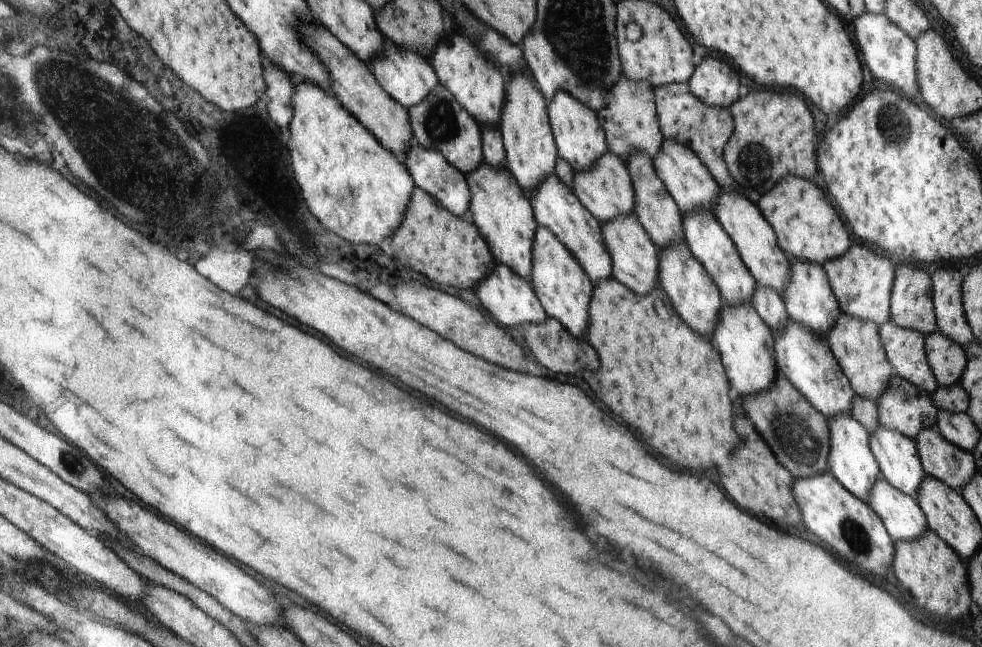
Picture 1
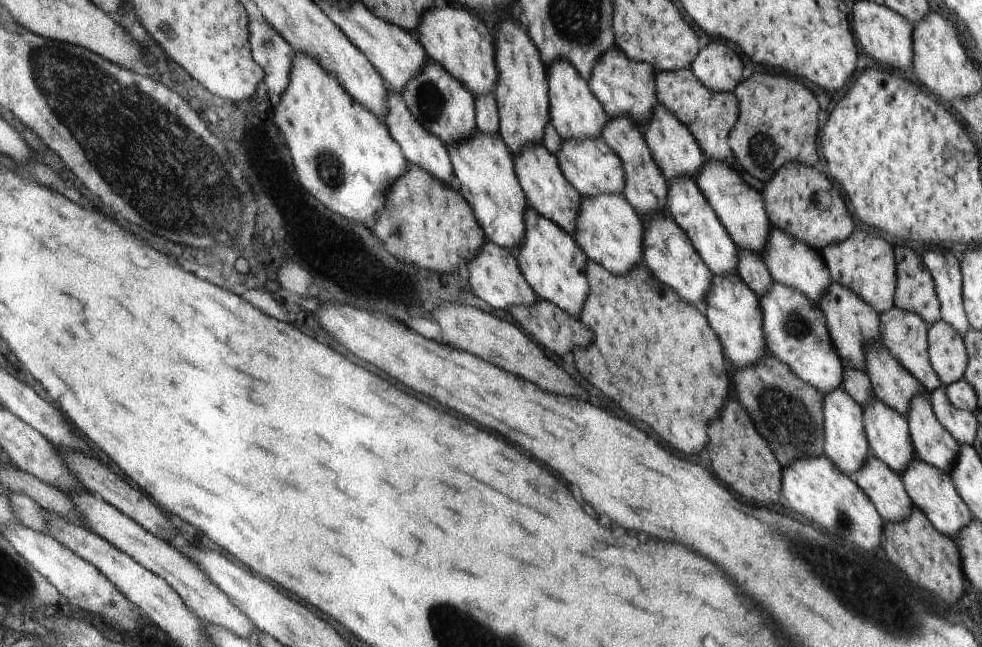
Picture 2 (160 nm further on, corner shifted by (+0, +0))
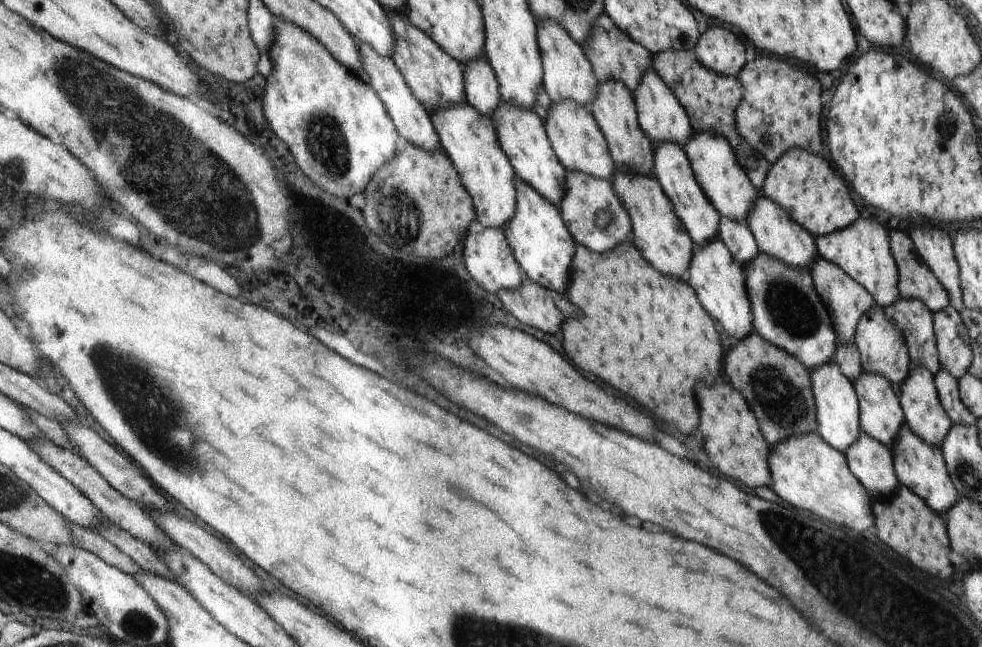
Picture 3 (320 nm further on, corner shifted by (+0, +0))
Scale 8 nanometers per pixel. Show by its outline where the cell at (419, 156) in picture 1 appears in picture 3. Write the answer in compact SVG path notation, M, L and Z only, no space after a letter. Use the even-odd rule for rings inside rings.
M358 42L358 48L362 58L364 77L385 103L386 110L393 119L394 126L397 127L401 141L411 142L426 150L440 149L440 134L434 126L432 114L425 109L425 106L422 106L413 90L410 90L409 83L405 81L404 75L393 58L378 54L374 47L365 42Z

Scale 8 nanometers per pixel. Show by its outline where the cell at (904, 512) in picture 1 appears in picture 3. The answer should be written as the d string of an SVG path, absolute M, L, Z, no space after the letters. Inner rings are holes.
M862 431L844 452L849 469L874 498L888 498L899 482L894 470L891 449Z

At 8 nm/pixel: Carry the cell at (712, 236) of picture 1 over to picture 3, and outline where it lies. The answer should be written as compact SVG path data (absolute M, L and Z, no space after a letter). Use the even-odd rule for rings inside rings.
M666 141L665 144L654 146L654 177L661 183L661 189L673 201L677 215L681 218L685 227L692 236L697 248L710 245L718 240L720 235L721 215L716 207L708 199L705 191L702 190L696 175L693 173L692 163L681 144Z

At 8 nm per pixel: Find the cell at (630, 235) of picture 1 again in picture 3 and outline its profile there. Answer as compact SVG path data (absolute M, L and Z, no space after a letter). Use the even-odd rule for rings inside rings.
M567 170L564 200L560 211L576 244L581 244L594 252L612 250L618 242L626 240L628 232L632 232L629 211L608 179Z

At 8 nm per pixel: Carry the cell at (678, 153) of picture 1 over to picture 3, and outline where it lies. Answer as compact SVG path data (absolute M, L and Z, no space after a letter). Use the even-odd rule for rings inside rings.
M650 66L650 70L644 74L642 82L632 93L636 100L637 117L640 119L641 129L649 135L652 143L662 145L666 141L670 141L681 144L683 148L692 137L692 120L689 118L689 113L685 107L681 105L677 95L673 93L665 79L653 69L653 66Z

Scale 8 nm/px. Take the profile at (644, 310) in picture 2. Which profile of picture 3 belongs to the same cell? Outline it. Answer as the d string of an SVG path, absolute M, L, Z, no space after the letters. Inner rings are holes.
M630 242L618 246L618 250L610 250L610 254L596 254L576 244L572 272L574 282L568 282L570 290L566 290L566 296L582 310L582 318L561 325L559 336L564 340L566 354L584 372L636 398L636 402L656 418L690 434L700 422L694 386L696 382L706 382L704 376L716 376L722 360L720 336L714 328L714 320L700 306L694 290L676 278L656 272Z

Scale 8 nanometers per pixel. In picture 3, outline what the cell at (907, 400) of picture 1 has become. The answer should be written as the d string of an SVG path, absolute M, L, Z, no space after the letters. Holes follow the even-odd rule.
M876 305L868 313L862 315L856 327L854 341L860 353L861 367L864 371L881 374L896 390L898 386L905 383L905 378L912 367L909 350L903 334L889 318L886 318L882 307Z

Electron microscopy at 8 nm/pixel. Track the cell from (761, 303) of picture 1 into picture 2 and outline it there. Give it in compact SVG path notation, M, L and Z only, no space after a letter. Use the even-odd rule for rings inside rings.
M738 247L738 272L736 273L760 298L772 289L773 278L762 256L756 251Z

